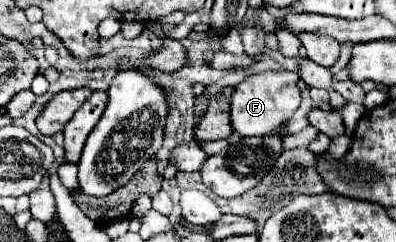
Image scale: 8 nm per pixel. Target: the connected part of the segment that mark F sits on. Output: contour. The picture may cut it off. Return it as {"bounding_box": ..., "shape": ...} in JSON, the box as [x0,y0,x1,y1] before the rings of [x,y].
{"bounding_box":[232,72,300,136],"shape":[[[262,72],[248,76],[244,82],[236,86],[236,92],[232,94],[232,130],[236,134],[244,136],[266,136],[272,130],[280,128],[286,120],[292,118],[292,114],[300,106],[300,90],[296,86],[298,74],[294,72]]]}

